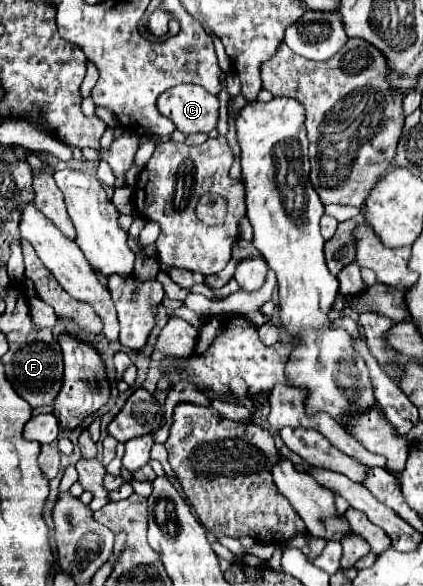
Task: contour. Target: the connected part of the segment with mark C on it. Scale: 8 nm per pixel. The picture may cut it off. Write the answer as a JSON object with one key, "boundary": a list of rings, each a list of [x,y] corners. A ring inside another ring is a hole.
{"boundary":[[[180,84],[158,96],[158,110],[182,134],[210,132],[218,120],[218,98],[194,84]]]}

